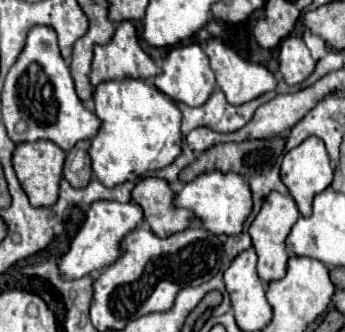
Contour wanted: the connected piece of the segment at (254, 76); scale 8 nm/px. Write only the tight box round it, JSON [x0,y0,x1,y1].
[206,40,276,106]

